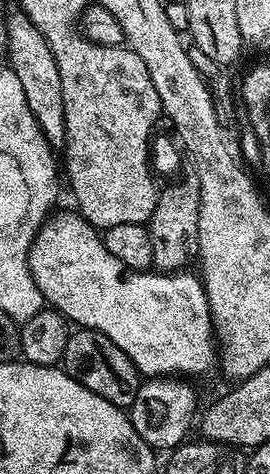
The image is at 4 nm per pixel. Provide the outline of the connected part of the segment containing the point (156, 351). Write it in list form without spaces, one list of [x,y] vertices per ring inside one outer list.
[[[71,214],[65,219],[53,218],[45,222],[28,251],[30,273],[45,304],[51,310],[59,311],[69,324],[110,337],[110,341],[130,357],[141,376],[190,377],[186,375],[200,375],[215,363],[217,366],[218,343],[214,338],[212,310],[208,307],[203,282],[195,274],[187,275],[188,271],[184,269],[165,274],[164,283],[156,283],[155,274],[127,270],[122,261],[106,249],[101,232],[91,227],[80,214]]]

